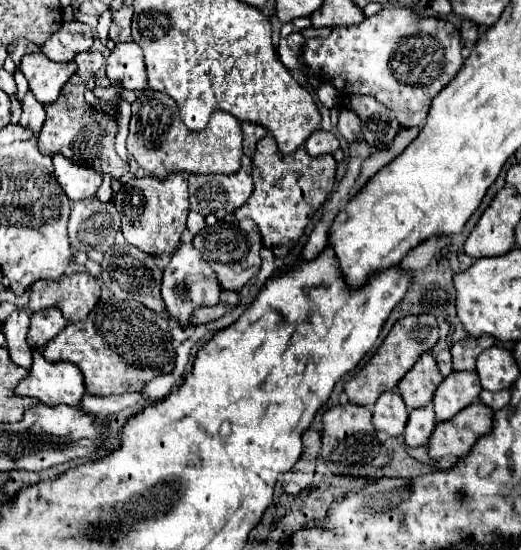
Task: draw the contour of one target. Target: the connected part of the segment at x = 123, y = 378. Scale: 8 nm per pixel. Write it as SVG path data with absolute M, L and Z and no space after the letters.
M100 299L86 319L68 323L68 327L44 347L42 355L50 363L68 361L80 367L90 395L124 395L140 391L154 377L174 369L170 317L138 301Z

